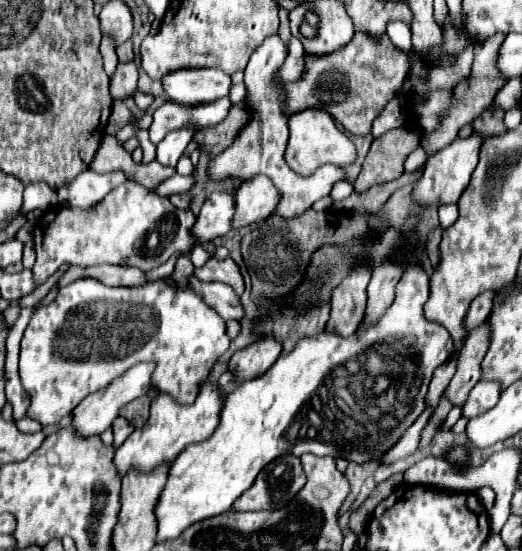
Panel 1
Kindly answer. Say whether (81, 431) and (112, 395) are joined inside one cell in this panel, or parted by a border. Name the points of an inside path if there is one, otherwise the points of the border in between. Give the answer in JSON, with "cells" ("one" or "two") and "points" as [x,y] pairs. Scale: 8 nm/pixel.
{"cells":"one","points":[[90,409]]}

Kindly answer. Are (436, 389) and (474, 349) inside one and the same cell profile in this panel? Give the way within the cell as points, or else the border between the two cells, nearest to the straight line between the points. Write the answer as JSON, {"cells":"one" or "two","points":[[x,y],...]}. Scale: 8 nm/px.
{"cells":"two","points":[[444,394],[446,387],[448,387],[450,381],[454,378],[457,367],[456,359]]}

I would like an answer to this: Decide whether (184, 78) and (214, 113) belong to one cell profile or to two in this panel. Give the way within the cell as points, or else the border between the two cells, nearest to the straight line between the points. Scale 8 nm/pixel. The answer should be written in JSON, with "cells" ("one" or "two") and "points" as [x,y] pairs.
{"cells":"two","points":[[172,100],[184,103],[184,105],[199,105],[200,103],[209,103],[228,96]]}

